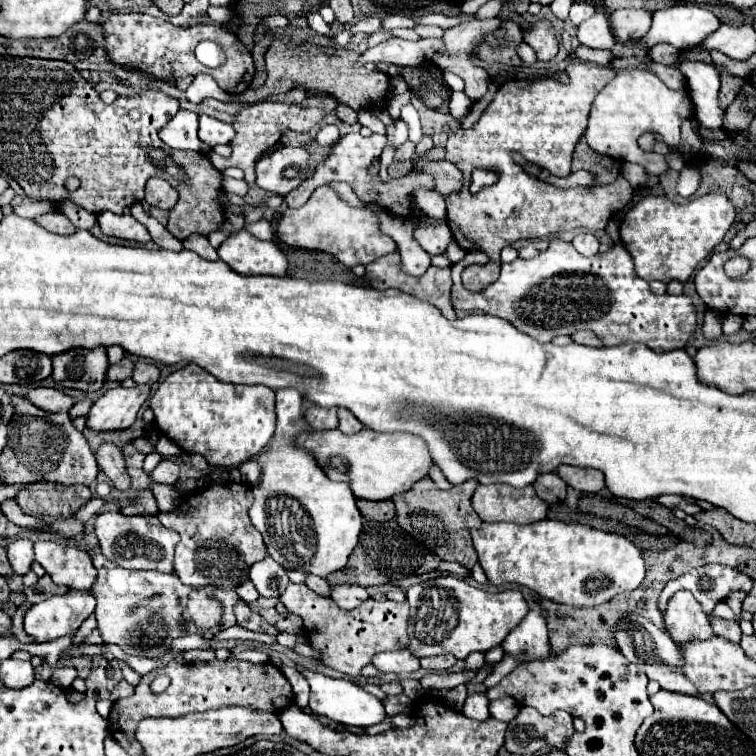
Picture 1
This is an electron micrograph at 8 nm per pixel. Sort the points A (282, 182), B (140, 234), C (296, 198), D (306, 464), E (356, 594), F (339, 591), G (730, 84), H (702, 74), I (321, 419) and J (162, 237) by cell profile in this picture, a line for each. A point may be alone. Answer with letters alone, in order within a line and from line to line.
A
B
C
D
E F
G
H
I
J

